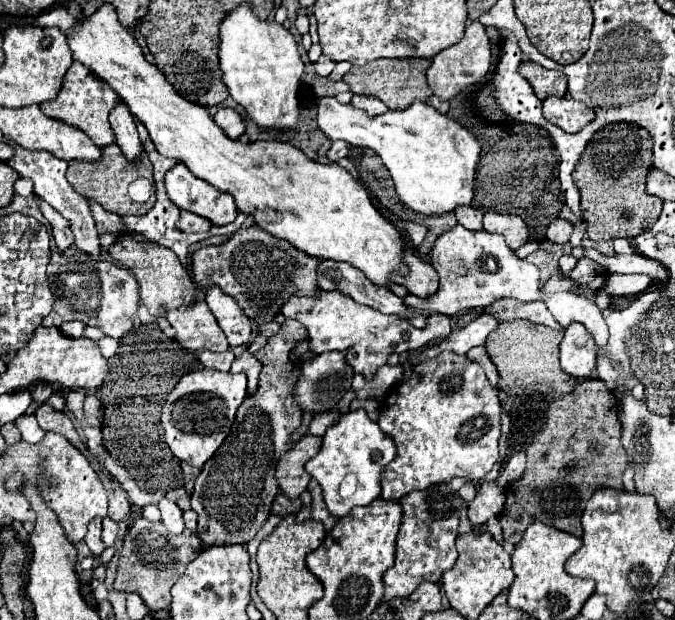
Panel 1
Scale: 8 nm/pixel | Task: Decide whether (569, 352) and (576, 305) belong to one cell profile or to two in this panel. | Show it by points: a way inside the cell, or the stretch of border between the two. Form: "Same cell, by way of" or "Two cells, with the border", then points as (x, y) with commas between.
Two cells, with the border (564, 329), (570, 323), (582, 323), (592, 333), (592, 337), (594, 337), (600, 351)

